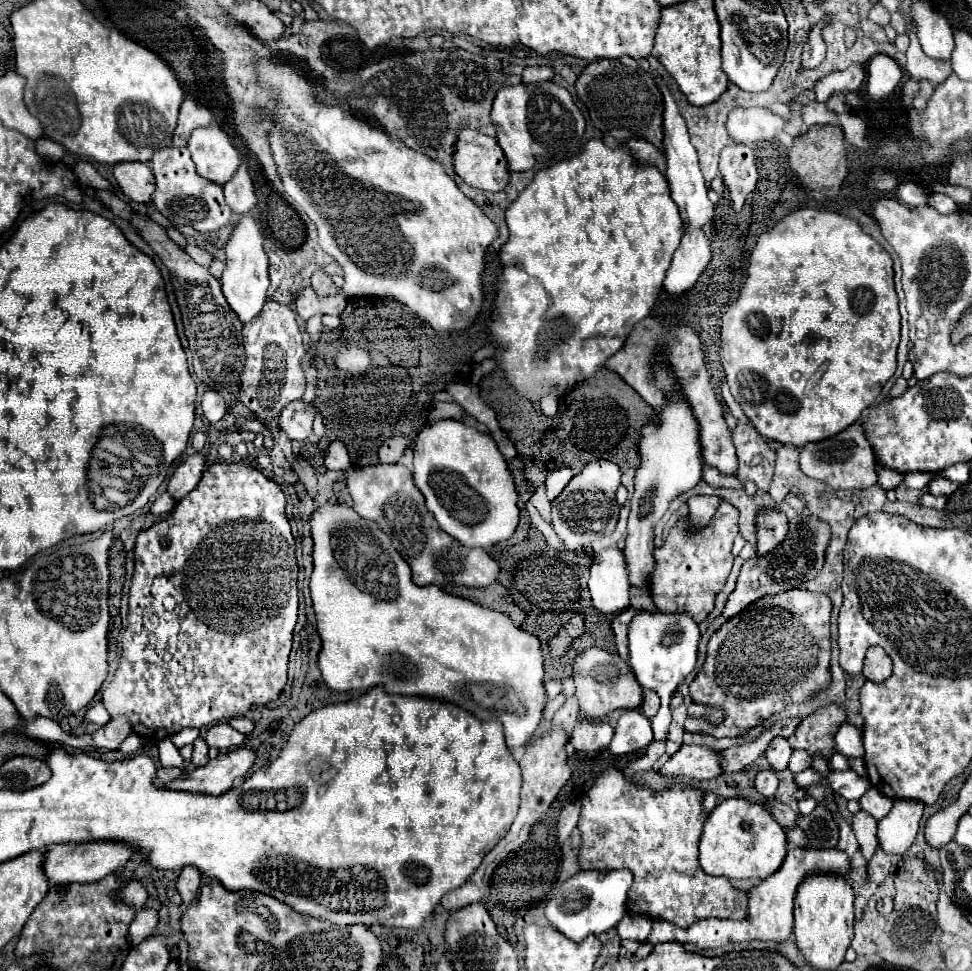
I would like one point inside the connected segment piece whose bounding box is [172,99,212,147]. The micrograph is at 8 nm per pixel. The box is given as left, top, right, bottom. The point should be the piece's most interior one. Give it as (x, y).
(192, 115)

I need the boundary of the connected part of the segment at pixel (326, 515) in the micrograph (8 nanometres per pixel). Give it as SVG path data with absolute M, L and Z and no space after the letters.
M324 503L324 505L316 507L310 517L310 531L312 531L312 541L314 541L314 551L312 551L314 571L310 577L310 597L312 597L312 607L316 613L316 629L322 639L322 649L318 653L318 667L322 673L322 681L326 683L328 689L338 691L338 693L348 693L348 691L362 691L362 689L366 691L366 689L382 685L386 689L386 693L432 697L432 699L440 699L444 703L458 705L482 721L500 719L502 723L524 723L524 741L528 741L532 737L532 733L536 731L536 727L540 723L542 709L546 703L546 693L544 693L544 685L542 685L542 677L544 677L542 661L544 659L540 653L540 641L534 635L518 629L504 613L492 611L492 609L486 609L486 607L472 603L468 599L450 595L444 589L440 589L438 585L416 587L412 583L412 573L410 573L408 563L392 547L392 539L378 527L376 521L360 517L354 511L354 507L350 507L346 503Z

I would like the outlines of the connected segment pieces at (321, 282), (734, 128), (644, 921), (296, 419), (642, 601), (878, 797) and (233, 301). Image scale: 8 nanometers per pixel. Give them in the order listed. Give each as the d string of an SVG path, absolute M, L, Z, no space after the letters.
M314 273L311 277L311 285L318 296L329 296L340 292L325 273Z
M734 107L728 113L726 131L736 143L756 143L774 139L774 133L782 129L782 117L770 113L764 107Z
M626 913L622 921L618 923L618 935L620 939L634 939L634 941L644 941L648 937L648 931L652 929L652 919L646 915L632 915Z
M302 399L288 403L280 413L280 429L294 441L304 441L312 431L314 421L314 405L304 403Z
M636 587L630 588L630 605L637 611L647 610L653 613L659 612L658 608L654 605L651 596L648 593L640 591Z
M874 787L868 789L868 791L858 799L858 803L860 803L860 809L866 811L866 813L870 813L874 819L882 819L882 817L888 815L888 811L892 809L892 799L886 797L884 793L876 791Z
M242 215L242 219L234 225L228 243L226 243L226 269L222 273L222 291L230 307L236 311L242 323L248 323L254 319L260 311L262 305L266 303L268 287L270 287L270 277L268 277L268 255L264 251L264 235L260 221L256 221L250 215Z

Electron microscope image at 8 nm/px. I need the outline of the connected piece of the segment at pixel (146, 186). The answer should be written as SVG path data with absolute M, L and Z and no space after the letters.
M118 163L114 167L114 177L126 197L136 203L148 203L156 189L154 173L148 163Z

